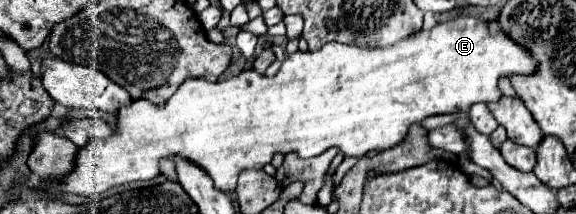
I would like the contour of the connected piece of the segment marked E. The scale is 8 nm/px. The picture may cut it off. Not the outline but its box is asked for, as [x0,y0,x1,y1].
[42,18,536,196]

